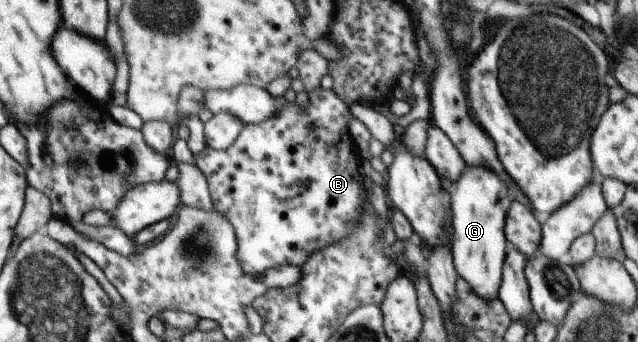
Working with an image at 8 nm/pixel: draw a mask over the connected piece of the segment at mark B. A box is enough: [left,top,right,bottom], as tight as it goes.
[196,86,363,278]

